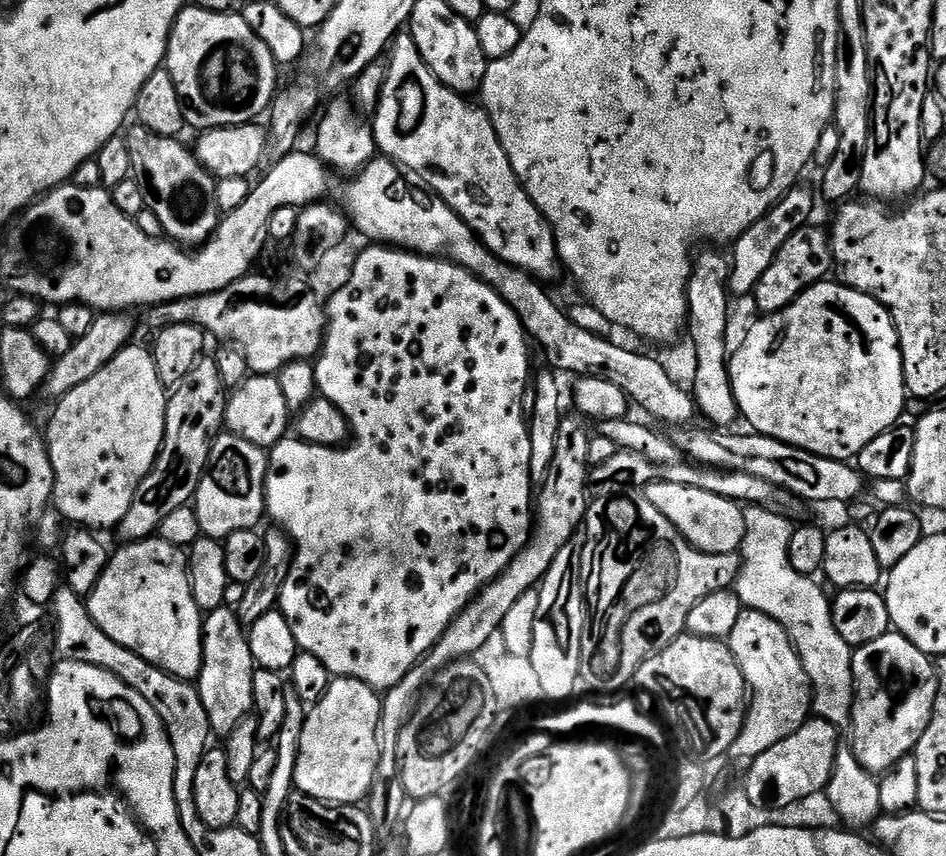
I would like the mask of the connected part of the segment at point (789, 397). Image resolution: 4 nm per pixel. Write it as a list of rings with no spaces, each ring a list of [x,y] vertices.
[[[825,278],[820,281],[820,283],[815,284],[814,286],[810,286],[800,297],[797,298],[794,302],[790,302],[790,306],[786,306],[783,308],[781,312],[773,312],[771,314],[764,314],[759,317],[755,321],[755,323],[749,326],[749,333],[746,337],[746,342],[743,343],[741,347],[739,347],[738,352],[734,353],[730,356],[728,361],[728,377],[730,378],[730,386],[734,390],[734,398],[738,402],[738,406],[740,407],[740,415],[742,417],[743,423],[748,423],[753,433],[769,436],[770,438],[774,438],[778,442],[786,442],[790,446],[794,446],[795,448],[801,448],[802,450],[806,450],[810,454],[818,454],[822,458],[830,458],[831,460],[842,460],[845,462],[852,462],[859,457],[860,452],[862,450],[866,450],[866,446],[870,446],[870,442],[874,442],[874,438],[878,438],[878,434],[882,434],[886,430],[890,430],[891,428],[897,427],[901,423],[900,418],[905,415],[904,413],[904,402],[906,399],[906,389],[904,387],[904,359],[902,358],[902,350],[900,349],[900,339],[898,338],[898,330],[894,326],[894,322],[892,321],[892,315],[886,310],[886,306],[882,306],[877,302],[873,296],[867,296],[866,294],[862,294],[858,290],[854,290],[853,288],[848,288],[845,284],[837,282],[832,278]]]

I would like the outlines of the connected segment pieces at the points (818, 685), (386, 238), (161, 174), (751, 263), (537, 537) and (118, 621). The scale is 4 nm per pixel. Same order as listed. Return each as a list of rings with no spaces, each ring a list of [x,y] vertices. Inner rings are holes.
[[[756,506],[745,515],[746,534],[740,543],[739,557],[740,572],[736,576],[734,591],[741,605],[745,609],[764,613],[776,620],[785,628],[789,639],[793,643],[801,664],[809,677],[813,689],[813,713],[819,718],[832,724],[847,721],[852,708],[852,649],[848,643],[834,629],[832,607],[829,597],[826,598],[823,590],[816,584],[816,580],[809,576],[798,574],[790,566],[788,551],[790,538],[794,526],[787,517],[781,516],[774,510],[763,506]]]
[[[387,158],[374,159],[363,170],[355,173],[354,178],[349,179],[352,181],[341,190],[341,201],[339,200],[351,227],[355,231],[357,228],[368,239],[368,242],[375,242],[380,246],[391,246],[405,252],[414,252],[421,256],[451,260],[453,264],[466,269],[468,272],[472,272],[482,282],[489,284],[511,306],[514,314],[518,314],[525,333],[534,341],[535,347],[537,344],[544,351],[544,356],[553,364],[549,364],[553,369],[559,370],[561,373],[563,373],[562,371],[576,372],[575,375],[577,377],[597,376],[603,380],[614,382],[614,386],[621,388],[635,407],[637,404],[646,415],[653,416],[654,419],[661,420],[664,424],[688,426],[695,421],[692,419],[697,419],[698,409],[695,399],[693,399],[688,390],[678,388],[676,383],[671,380],[669,369],[664,364],[663,366],[660,365],[652,356],[639,356],[638,353],[631,352],[628,348],[619,348],[618,345],[611,344],[611,339],[598,337],[588,330],[579,328],[571,320],[569,313],[565,310],[563,312],[548,297],[548,292],[544,289],[547,287],[541,281],[533,280],[521,268],[515,268],[499,260],[477,238],[472,228],[440,196],[424,188],[421,188],[422,190],[420,191],[416,188],[411,188],[407,179],[409,180],[409,177],[393,161]]]
[[[139,126],[129,127],[126,139],[130,148],[132,176],[144,188],[147,211],[158,214],[164,236],[177,245],[201,247],[216,233],[222,213],[216,205],[217,181],[201,166],[191,147],[179,144],[179,139],[159,136]]]
[[[803,186],[794,187],[767,215],[750,226],[750,230],[733,243],[729,267],[729,291],[733,295],[751,295],[755,291],[757,282],[770,268],[778,250],[786,244],[790,235],[809,225],[813,210],[814,198],[811,192]]]
[[[563,417],[559,424],[558,441],[554,452],[554,462],[548,471],[548,477],[541,485],[534,504],[534,521],[532,535],[528,544],[514,559],[506,571],[487,587],[480,591],[456,616],[455,622],[444,632],[435,646],[412,667],[411,675],[416,676],[416,682],[422,686],[436,675],[439,675],[448,665],[456,660],[470,658],[480,651],[492,638],[499,633],[502,622],[505,621],[511,607],[518,602],[522,594],[533,591],[549,572],[558,551],[570,540],[575,539],[576,530],[583,522],[588,510],[586,490],[590,482],[589,442],[591,440],[579,417]]]
[[[149,538],[129,543],[121,552],[113,551],[86,603],[102,634],[118,642],[118,646],[126,646],[126,650],[138,654],[178,680],[192,682],[199,677],[204,657],[204,616],[190,590],[185,557],[172,544],[159,538]]]

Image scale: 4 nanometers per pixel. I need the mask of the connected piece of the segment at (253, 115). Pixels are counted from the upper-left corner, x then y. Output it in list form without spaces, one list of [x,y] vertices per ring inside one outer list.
[[[185,6],[177,15],[168,39],[166,71],[174,78],[174,86],[184,102],[184,118],[189,129],[229,128],[259,121],[278,95],[276,71],[278,65],[266,42],[246,26],[243,15],[214,14],[195,6]]]

